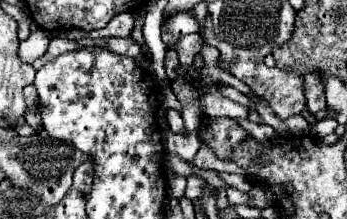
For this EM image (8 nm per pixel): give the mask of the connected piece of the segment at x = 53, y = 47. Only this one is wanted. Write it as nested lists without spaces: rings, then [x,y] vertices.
[[[51,39],[47,53],[43,55],[41,61],[35,61],[33,67],[35,67],[35,69],[41,69],[45,63],[49,63],[51,59],[55,59],[57,55],[67,53],[67,51],[73,51],[73,49],[79,49],[79,47],[81,47],[81,45],[79,45],[77,41],[69,41],[69,39]]]

